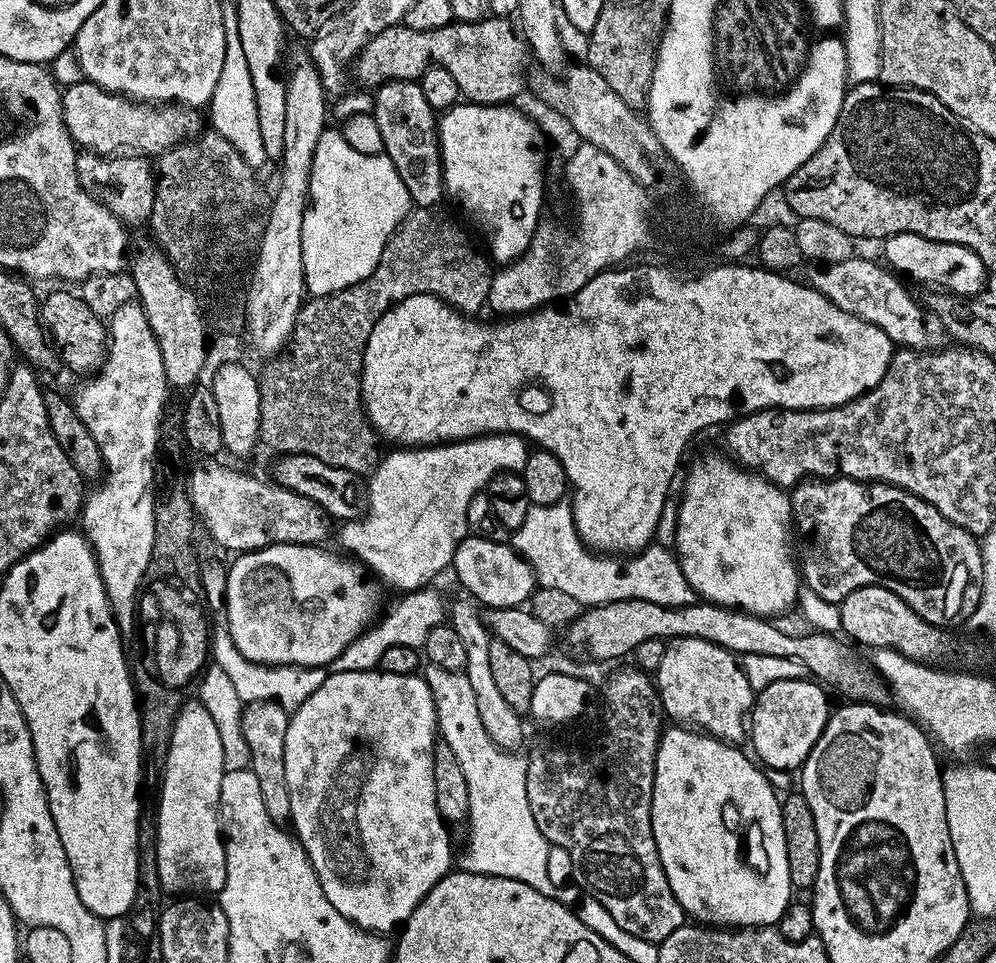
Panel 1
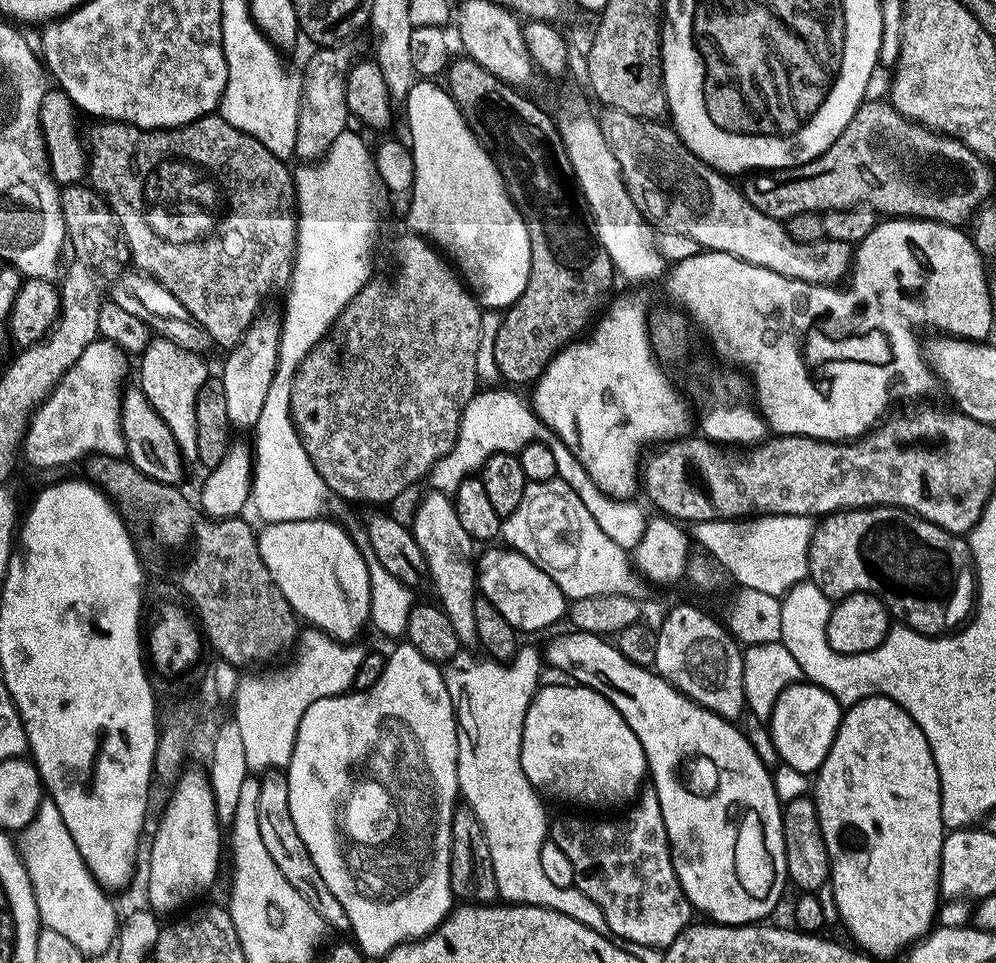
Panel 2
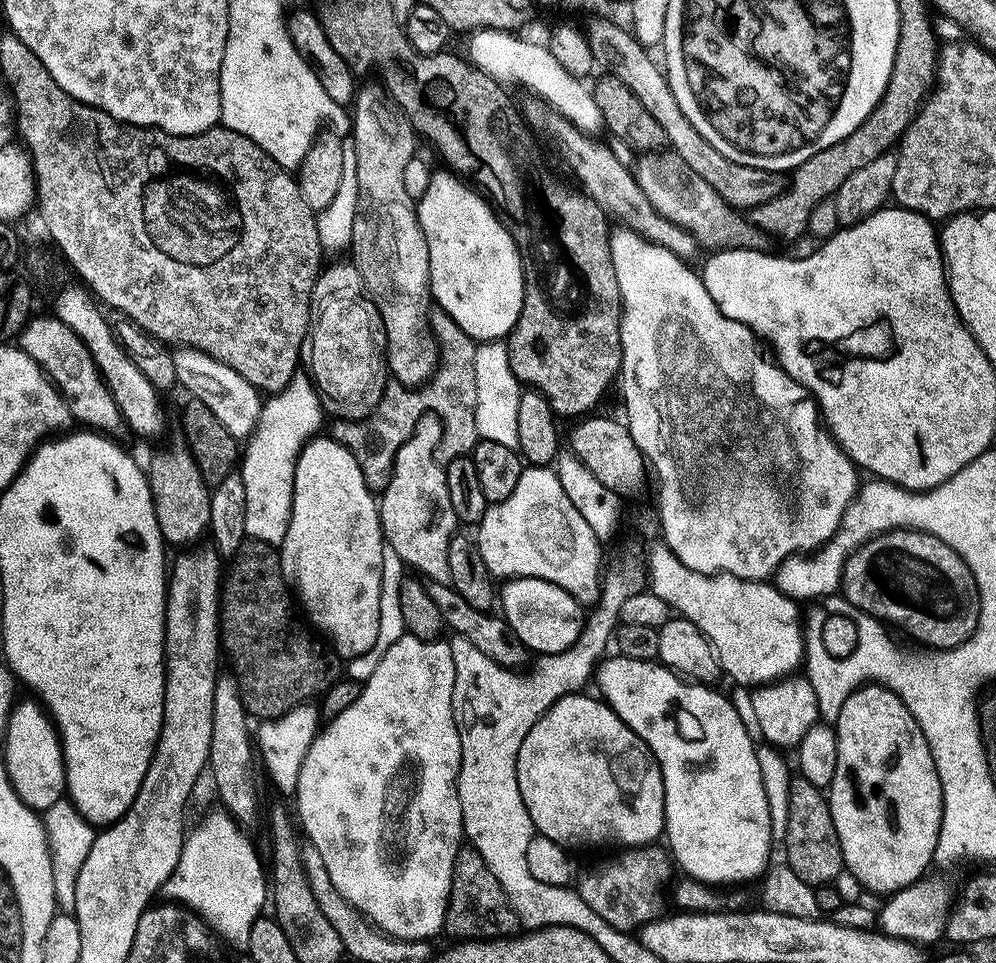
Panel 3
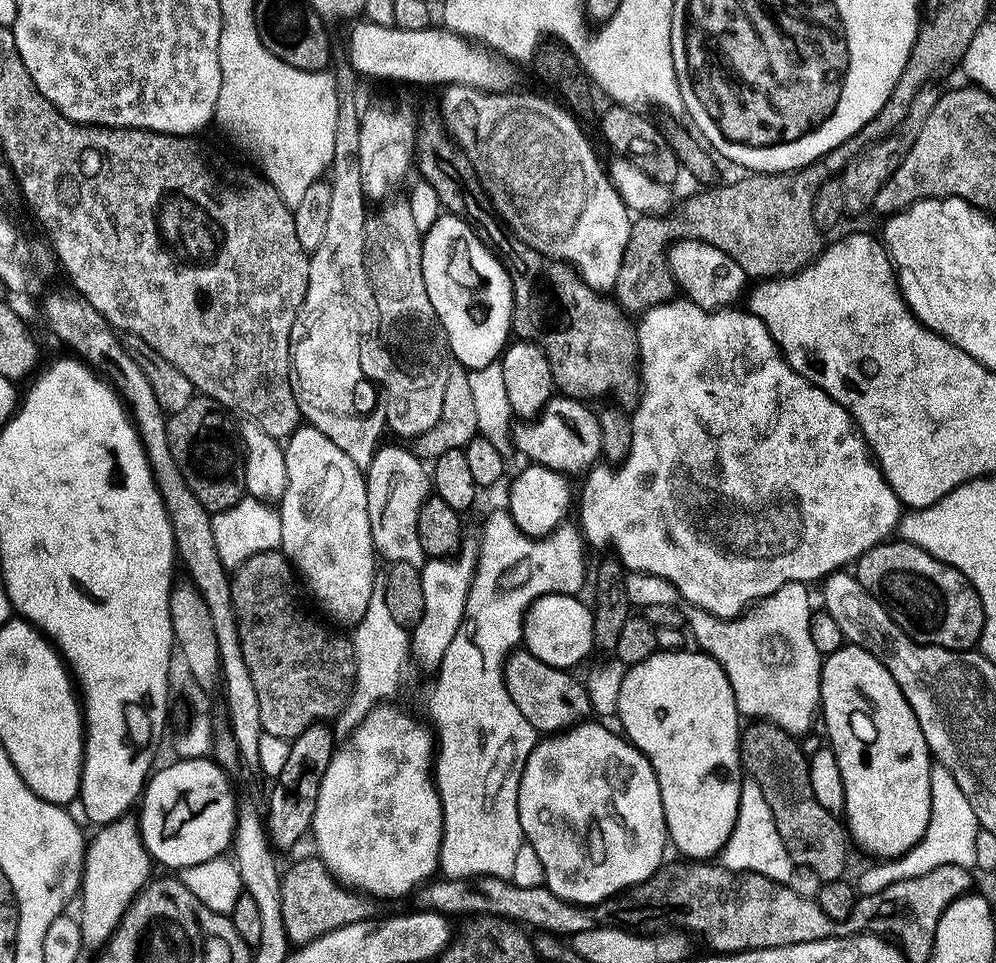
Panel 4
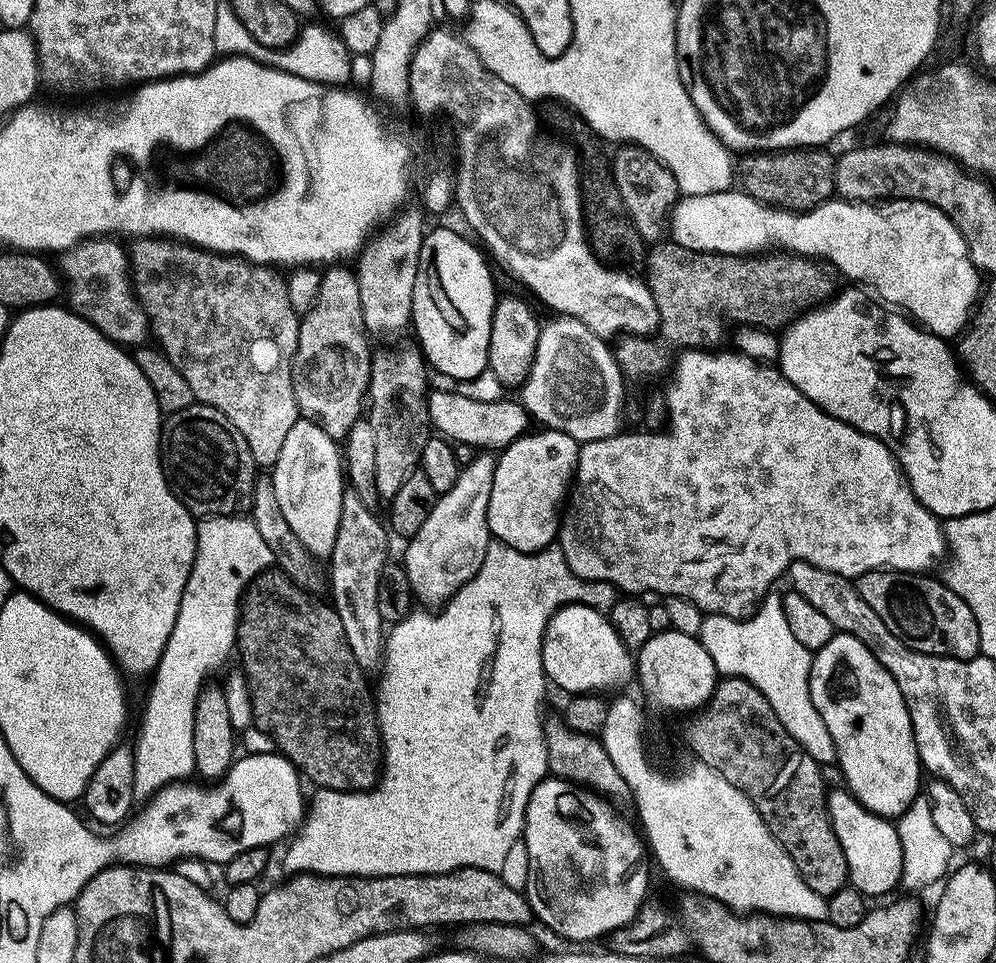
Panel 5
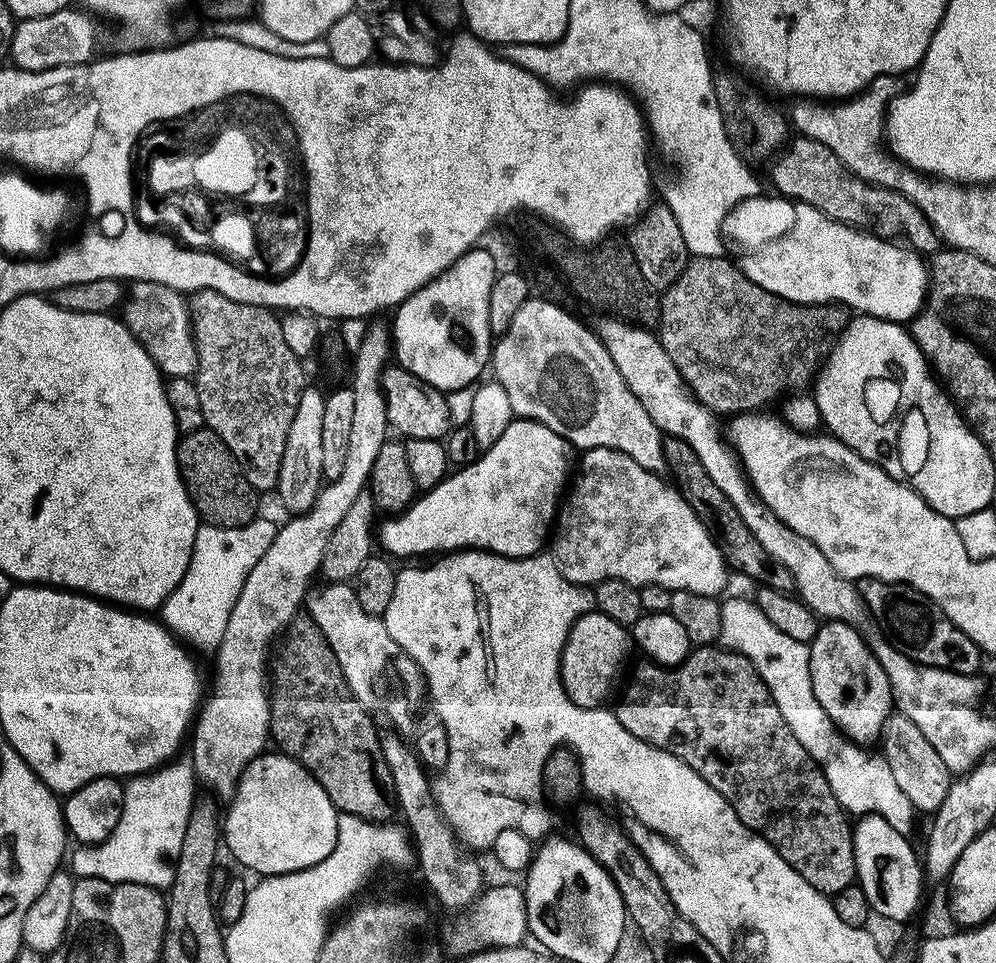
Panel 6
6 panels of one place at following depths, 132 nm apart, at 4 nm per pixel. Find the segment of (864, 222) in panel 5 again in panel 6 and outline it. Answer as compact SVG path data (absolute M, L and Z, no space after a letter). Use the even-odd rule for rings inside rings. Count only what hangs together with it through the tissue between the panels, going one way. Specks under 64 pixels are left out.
M759 196L747 200L728 216L724 224L725 237L731 243L736 242L742 250L739 271L753 287L764 289L792 304L838 303L851 308L853 313L895 324L907 325L924 311L930 291L930 268L926 260L916 253L919 251L883 239L871 231L839 224L809 204L773 197Z

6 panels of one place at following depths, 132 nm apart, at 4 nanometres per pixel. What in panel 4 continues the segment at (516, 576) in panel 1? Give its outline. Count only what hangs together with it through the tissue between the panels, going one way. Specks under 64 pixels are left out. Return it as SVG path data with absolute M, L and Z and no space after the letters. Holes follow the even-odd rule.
M544 596L535 600L528 615L524 617L523 647L534 658L565 670L576 670L576 667L592 654L595 649L595 618L593 609L575 596Z

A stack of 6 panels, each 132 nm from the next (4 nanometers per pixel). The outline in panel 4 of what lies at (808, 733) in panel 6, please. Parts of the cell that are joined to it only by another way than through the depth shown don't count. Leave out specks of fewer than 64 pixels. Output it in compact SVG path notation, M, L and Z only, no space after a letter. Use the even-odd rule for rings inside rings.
M787 584L782 586L782 590L778 590L778 594L761 600L738 620L720 620L717 616L695 607L686 616L687 631L690 636L692 631L693 638L700 643L697 644L699 651L714 657L722 666L722 670L726 670L741 717L776 724L797 738L804 738L811 730L812 723L815 720L817 723L818 713L822 708L820 679L824 660L818 654L810 635L814 607L812 608L812 596L808 592L811 592L809 585Z

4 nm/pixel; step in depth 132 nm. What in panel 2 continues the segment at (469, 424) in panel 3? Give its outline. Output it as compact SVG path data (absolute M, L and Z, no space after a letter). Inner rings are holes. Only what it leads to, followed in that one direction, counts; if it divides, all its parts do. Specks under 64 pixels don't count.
M413 232L407 235L402 237L396 246L396 264L399 268L395 282L379 280L379 278L370 280L340 316L338 333L340 332L341 338L344 339L348 353L343 356L339 346L332 341L332 338L325 339L319 348L315 348L309 354L304 365L300 367L292 391L292 420L300 432L302 442L318 474L322 474L329 493L336 495L337 492L344 500L358 500L362 504L372 504L368 506L393 505L400 496L413 489L416 482L423 477L425 479L442 457L452 452L457 442L457 434L460 432L464 410L478 394L480 388L477 370L478 354L481 352L482 344L482 318L484 316L482 306L459 276L457 269L439 249L432 247L423 237Z

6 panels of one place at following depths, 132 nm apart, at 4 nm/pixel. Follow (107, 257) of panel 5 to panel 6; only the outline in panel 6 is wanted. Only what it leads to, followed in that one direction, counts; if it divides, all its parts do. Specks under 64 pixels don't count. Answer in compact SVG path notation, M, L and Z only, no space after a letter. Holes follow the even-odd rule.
M139 282L135 285L136 301L127 305L128 313L122 316L128 329L138 338L138 342L154 358L165 377L174 380L191 380L196 375L198 350L196 334L192 330L192 309L185 293L175 292L161 284Z

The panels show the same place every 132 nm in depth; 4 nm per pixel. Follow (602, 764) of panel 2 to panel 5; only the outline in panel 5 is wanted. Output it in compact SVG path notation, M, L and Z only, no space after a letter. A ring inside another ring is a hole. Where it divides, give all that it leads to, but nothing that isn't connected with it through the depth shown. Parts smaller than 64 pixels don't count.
M545 778L534 790L534 794L528 803L526 818L524 819L524 835L522 841L529 848L529 860L532 863L529 872L529 884L526 889L528 905L532 907L532 915L537 921L541 920L550 931L556 936L561 936L564 940L573 940L573 945L588 946L591 940L603 941L605 938L617 932L620 928L625 928L628 923L640 913L644 907L648 896L648 860L646 855L646 840L638 831L637 825L631 824L628 820L623 820L612 808L605 797L583 787L577 786L570 780L561 780L559 778Z

